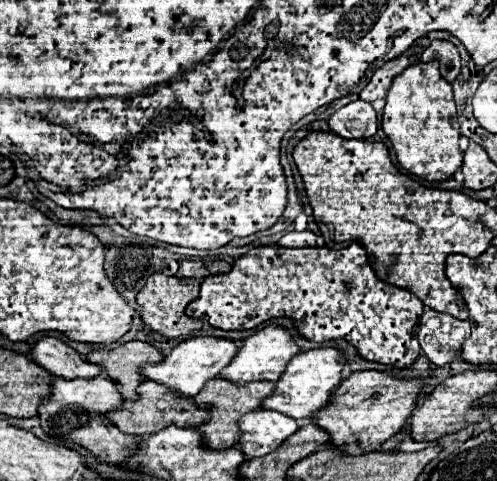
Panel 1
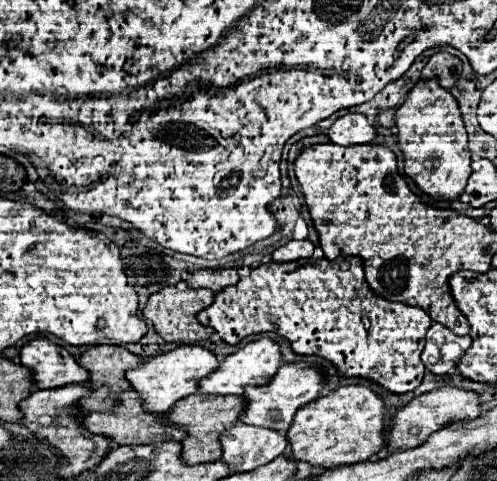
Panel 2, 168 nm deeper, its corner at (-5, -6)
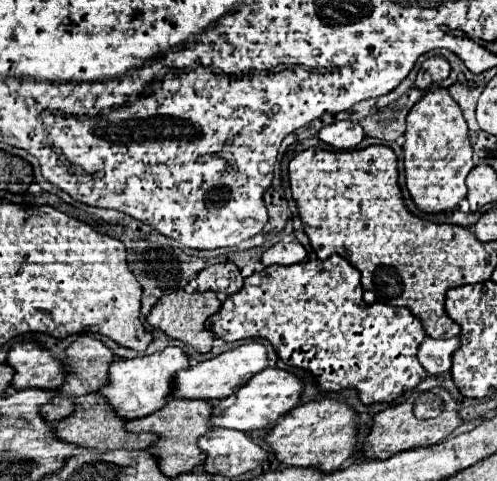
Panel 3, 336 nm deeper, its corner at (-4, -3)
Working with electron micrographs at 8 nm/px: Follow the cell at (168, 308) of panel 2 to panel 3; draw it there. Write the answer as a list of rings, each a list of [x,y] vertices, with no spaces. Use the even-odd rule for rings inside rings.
[[[177,289],[173,293],[163,295],[153,305],[153,309],[147,315],[147,323],[151,327],[155,327],[155,329],[161,329],[165,335],[169,335],[173,339],[179,339],[179,341],[183,341],[187,345],[191,345],[197,353],[207,353],[207,351],[211,351],[211,345],[213,345],[215,335],[205,329],[205,319],[209,315],[217,313],[219,307],[221,307],[221,301],[217,299],[217,293],[213,293],[213,291],[187,293],[183,289]]]

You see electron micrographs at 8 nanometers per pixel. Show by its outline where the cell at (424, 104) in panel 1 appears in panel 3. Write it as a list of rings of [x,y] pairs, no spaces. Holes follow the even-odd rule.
[[[431,85],[425,95],[421,97],[421,101],[417,101],[409,115],[407,115],[407,131],[405,131],[405,145],[403,145],[403,155],[405,155],[405,175],[407,175],[407,189],[413,197],[413,201],[417,203],[417,207],[425,213],[439,213],[439,211],[447,211],[447,209],[455,209],[459,205],[459,201],[467,195],[467,187],[465,187],[465,177],[467,173],[475,167],[473,165],[473,151],[471,151],[471,143],[469,143],[469,135],[467,135],[467,123],[463,119],[461,107],[457,105],[457,101],[447,93],[447,89],[439,87],[439,85]]]

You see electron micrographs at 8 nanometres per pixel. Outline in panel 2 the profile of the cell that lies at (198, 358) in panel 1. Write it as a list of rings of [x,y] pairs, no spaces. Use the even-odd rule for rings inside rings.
[[[178,346],[170,352],[158,354],[156,358],[148,358],[138,368],[130,368],[124,378],[130,382],[130,386],[138,392],[142,400],[142,408],[150,414],[166,414],[180,398],[186,398],[194,392],[198,392],[198,380],[206,374],[214,372],[218,368],[218,358],[200,346]]]

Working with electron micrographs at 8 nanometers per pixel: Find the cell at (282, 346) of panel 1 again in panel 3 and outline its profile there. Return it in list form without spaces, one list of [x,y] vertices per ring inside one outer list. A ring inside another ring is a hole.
[[[247,341],[245,345],[239,345],[231,351],[225,351],[213,359],[201,361],[195,367],[189,367],[185,371],[179,371],[175,375],[175,397],[187,397],[187,399],[225,399],[231,393],[235,393],[239,387],[243,387],[253,375],[263,371],[267,367],[267,347],[261,341]]]

